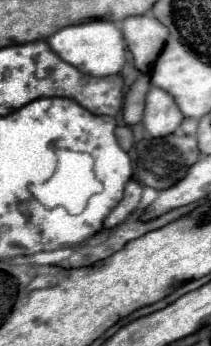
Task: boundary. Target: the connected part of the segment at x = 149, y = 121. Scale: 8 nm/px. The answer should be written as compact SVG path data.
M151 88L147 92L145 100L145 112L143 112L143 126L149 132L151 138L161 138L173 134L183 122L183 116L173 102L173 98L161 90L161 88Z

